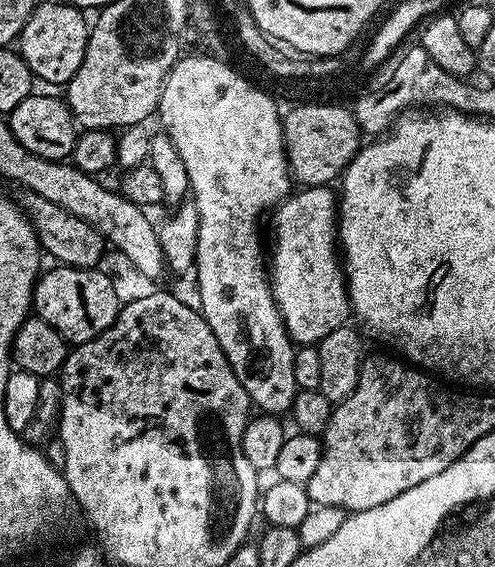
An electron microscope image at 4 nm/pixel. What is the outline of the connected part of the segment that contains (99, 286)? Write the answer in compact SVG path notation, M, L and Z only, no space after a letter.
M59 265L42 274L35 283L35 299L33 313L49 323L63 336L64 341L72 346L85 343L97 335L101 335L112 325L119 314L121 300L115 285L99 273L98 268L74 269L71 265Z

